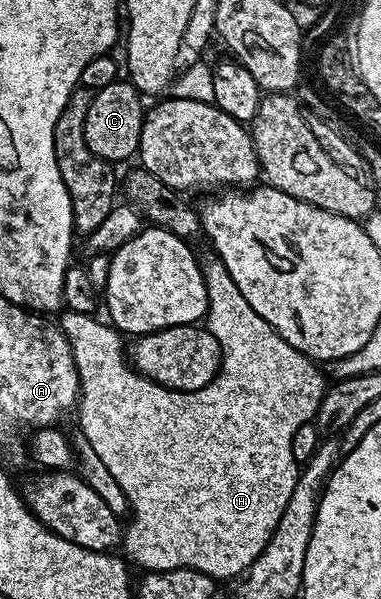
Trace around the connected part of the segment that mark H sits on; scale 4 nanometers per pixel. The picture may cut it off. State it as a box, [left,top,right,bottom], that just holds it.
[58,254,326,582]

